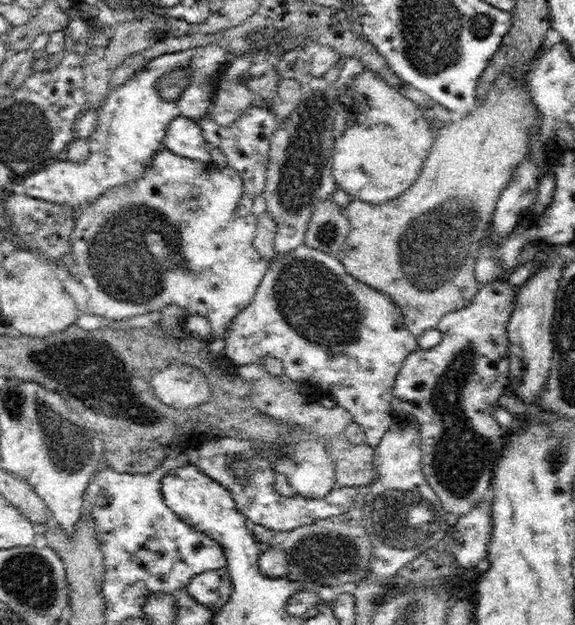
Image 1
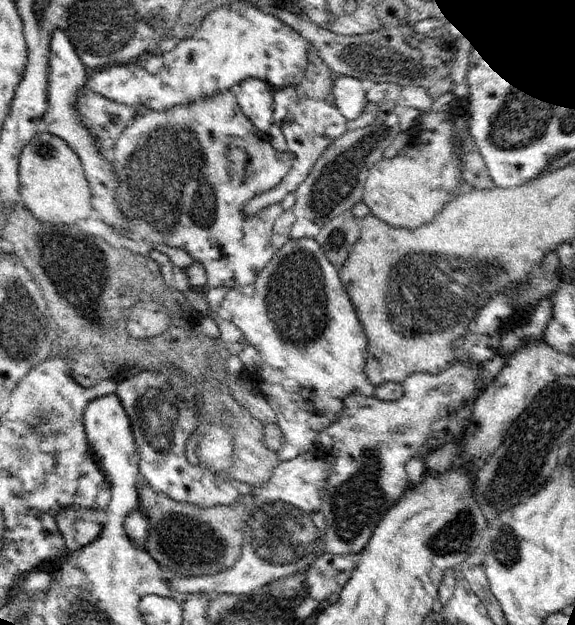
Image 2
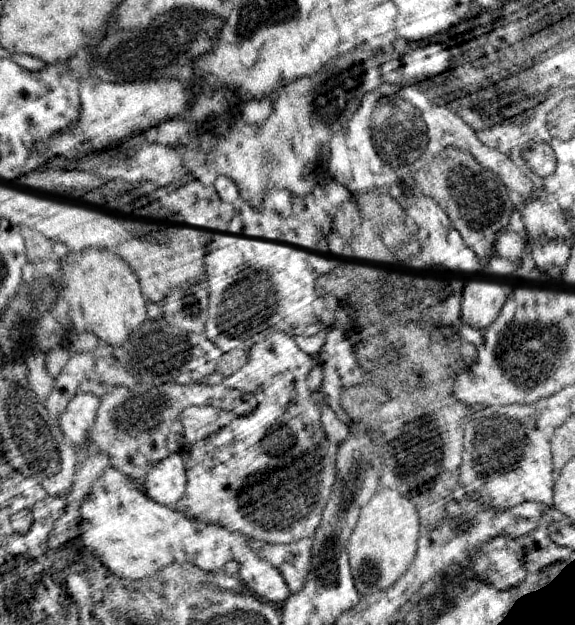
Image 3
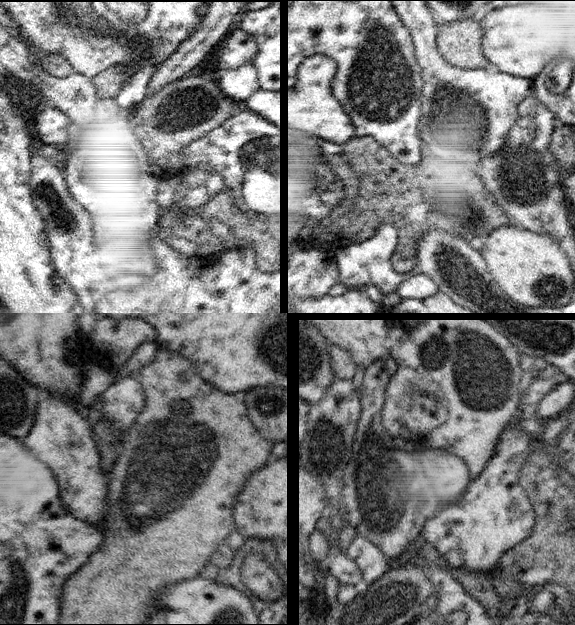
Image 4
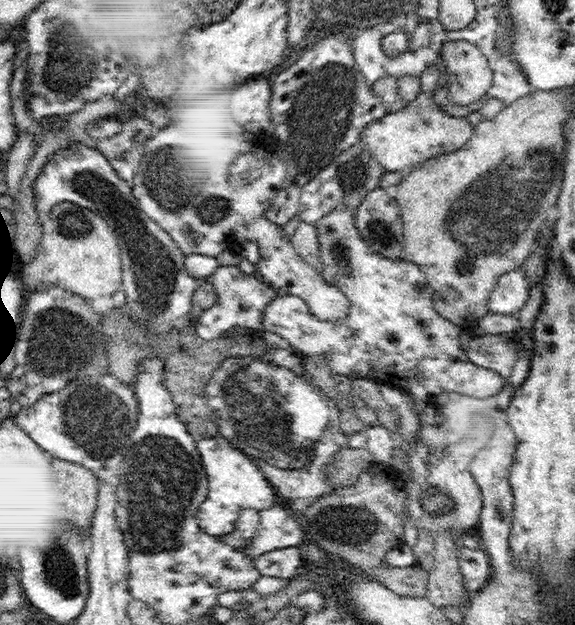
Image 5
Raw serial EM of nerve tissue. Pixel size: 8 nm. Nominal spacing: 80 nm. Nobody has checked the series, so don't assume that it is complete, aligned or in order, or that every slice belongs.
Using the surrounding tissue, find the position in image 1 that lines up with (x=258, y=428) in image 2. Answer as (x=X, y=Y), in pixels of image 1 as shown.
(x=342, y=434)

